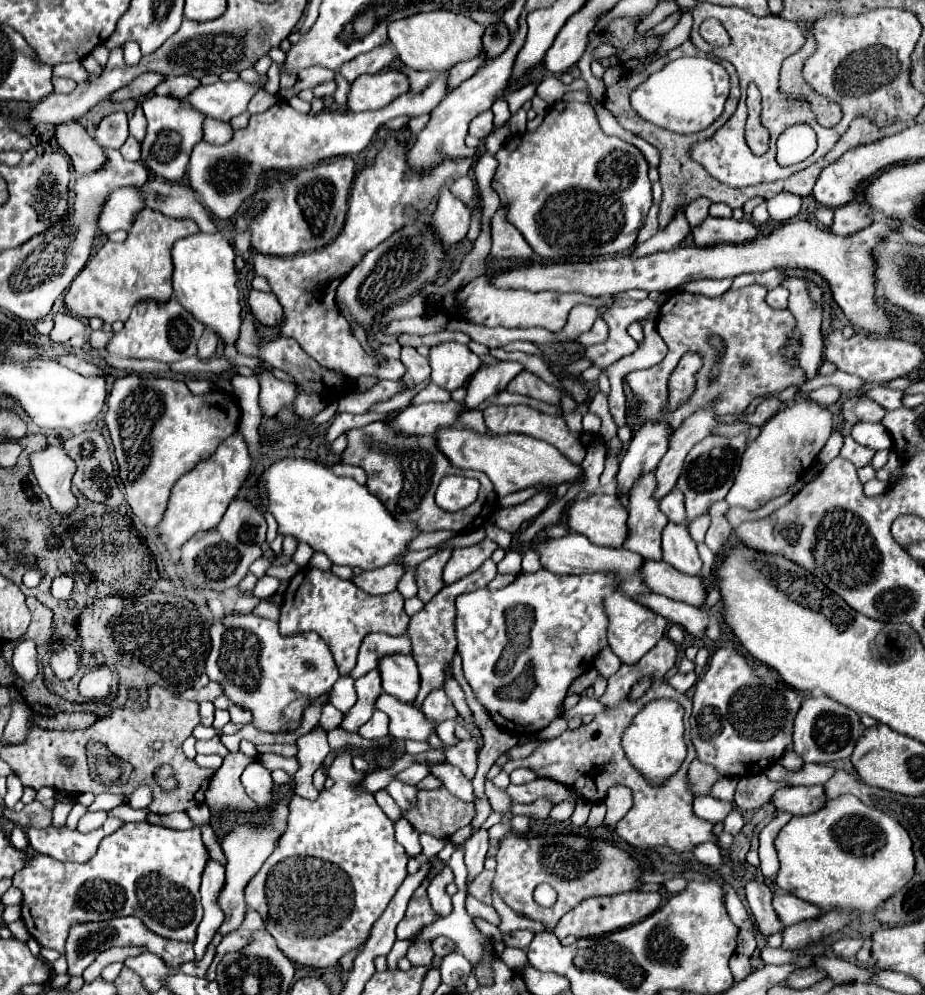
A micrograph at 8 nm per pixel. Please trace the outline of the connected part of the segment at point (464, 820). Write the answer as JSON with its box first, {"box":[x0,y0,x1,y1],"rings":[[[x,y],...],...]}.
{"box":[403,787,475,839],"rings":[[[445,787],[433,791],[419,791],[419,803],[403,813],[419,833],[429,833],[437,839],[449,839],[461,827],[469,825],[475,809],[451,795]]]}

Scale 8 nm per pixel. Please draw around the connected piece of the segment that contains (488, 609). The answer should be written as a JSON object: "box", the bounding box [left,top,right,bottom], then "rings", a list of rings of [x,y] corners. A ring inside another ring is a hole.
{"box":[455,569,619,733],"rings":[[[539,569],[537,573],[519,573],[517,579],[503,587],[503,589],[497,589],[497,591],[491,591],[491,589],[477,589],[477,591],[471,591],[471,593],[463,593],[457,597],[457,615],[455,615],[455,631],[457,631],[457,651],[463,659],[463,673],[465,673],[465,679],[469,681],[469,685],[473,687],[477,699],[483,703],[483,707],[489,711],[491,719],[501,725],[501,729],[505,729],[507,733],[537,733],[541,729],[545,729],[551,721],[555,721],[559,717],[559,705],[563,705],[563,699],[567,697],[567,689],[569,685],[573,683],[575,677],[579,677],[587,667],[591,667],[591,661],[595,659],[595,655],[599,651],[603,651],[609,643],[607,643],[607,625],[609,625],[609,619],[607,619],[607,613],[605,613],[605,597],[619,591],[619,579],[613,571],[599,571],[599,573],[591,573],[591,575],[555,575],[547,569]],[[507,689],[511,693],[503,695],[501,691]]]}

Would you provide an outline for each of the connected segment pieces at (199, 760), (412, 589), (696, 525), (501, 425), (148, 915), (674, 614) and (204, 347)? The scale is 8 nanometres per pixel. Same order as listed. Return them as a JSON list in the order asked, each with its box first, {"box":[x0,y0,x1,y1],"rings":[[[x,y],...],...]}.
[{"box":[195,755,221,771],"rings":[[[197,755],[195,757],[195,763],[199,765],[199,767],[203,767],[203,769],[213,769],[213,771],[217,771],[219,767],[221,767],[221,757],[219,755]]]},{"box":[397,567,417,599],"rings":[[[407,567],[407,573],[403,575],[403,579],[401,579],[399,585],[397,585],[397,591],[399,591],[405,599],[417,595],[417,587],[415,587],[415,579],[413,579],[413,569],[411,569],[411,567]]]},{"box":[688,512,711,542],"rings":[[[708,512],[689,523],[688,530],[695,542],[704,541],[710,524],[711,517]]]},{"box":[485,405,585,463],"rings":[[[489,405],[485,411],[485,423],[487,427],[493,431],[493,433],[525,433],[525,435],[531,435],[535,439],[543,439],[547,441],[549,445],[557,447],[565,457],[569,457],[573,463],[581,463],[583,457],[585,457],[585,451],[583,447],[579,447],[579,439],[569,431],[567,423],[563,417],[553,417],[553,415],[545,415],[545,413],[539,413],[531,407],[525,407],[525,405],[509,405],[509,407],[503,407],[503,405]]]},{"box":[15,823,207,955],"rings":[[[127,823],[115,833],[107,835],[97,853],[87,863],[63,863],[41,853],[29,857],[25,867],[15,873],[15,887],[23,893],[21,919],[29,933],[41,943],[41,947],[57,949],[63,955],[63,943],[67,939],[67,927],[83,921],[107,921],[113,917],[135,915],[143,925],[159,937],[175,941],[193,941],[197,927],[203,919],[201,907],[201,873],[207,863],[207,849],[203,847],[197,827],[189,831],[177,831],[151,823]]]},{"box":[633,591,709,637],"rings":[[[651,591],[635,595],[633,599],[639,601],[643,607],[649,607],[657,615],[665,617],[667,621],[673,621],[675,625],[683,625],[683,629],[687,629],[691,635],[705,637],[703,631],[709,623],[709,617],[701,609],[687,605],[683,601],[667,599],[665,595],[657,595],[657,593],[651,593]]]},{"box":[197,331,217,359],"rings":[[[209,331],[203,333],[203,337],[199,339],[199,345],[197,345],[197,357],[199,359],[211,359],[217,351],[217,339],[215,335],[211,335]]]}]

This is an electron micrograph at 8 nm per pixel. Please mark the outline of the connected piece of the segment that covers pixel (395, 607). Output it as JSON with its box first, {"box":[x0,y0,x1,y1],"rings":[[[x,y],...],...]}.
{"box":[279,567,409,673],"rings":[[[307,567],[299,571],[287,585],[281,605],[279,631],[293,635],[299,631],[315,631],[331,649],[331,655],[341,673],[349,673],[357,663],[357,653],[365,635],[379,631],[387,635],[403,635],[409,615],[403,611],[403,597],[393,591],[381,597],[367,595],[353,581],[341,579],[331,571]]]}

